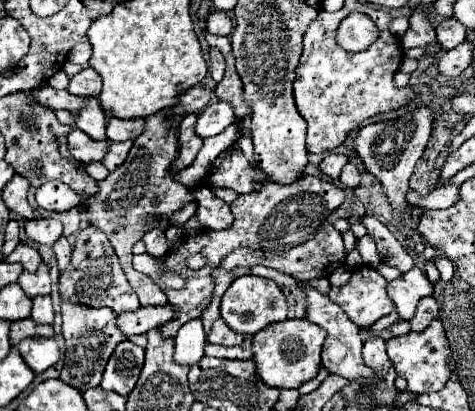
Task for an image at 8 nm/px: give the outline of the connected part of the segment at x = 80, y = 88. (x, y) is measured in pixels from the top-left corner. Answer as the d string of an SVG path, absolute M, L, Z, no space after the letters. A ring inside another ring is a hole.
M86 66L82 72L78 72L70 78L68 90L72 94L78 94L78 96L98 96L100 94L100 76L98 76L98 72L94 72L94 68Z

